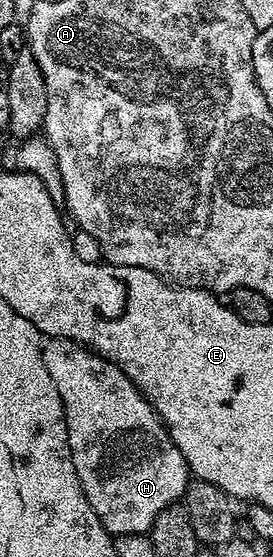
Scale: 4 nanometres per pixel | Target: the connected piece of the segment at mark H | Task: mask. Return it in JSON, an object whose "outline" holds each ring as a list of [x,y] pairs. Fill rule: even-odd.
{"outline":[[[62,338],[48,339],[43,346],[43,361],[45,362],[45,370],[49,370],[49,378],[53,378],[53,386],[57,386],[57,394],[61,394],[67,433],[69,434],[69,450],[73,458],[73,470],[77,470],[81,490],[85,490],[85,498],[89,502],[89,506],[93,506],[93,514],[97,514],[97,518],[101,518],[101,526],[105,526],[105,530],[111,533],[112,537],[124,536],[125,534],[142,536],[150,533],[157,514],[161,514],[161,510],[171,507],[172,504],[180,503],[186,497],[189,483],[189,469],[185,458],[181,454],[181,450],[177,450],[177,446],[171,441],[171,435],[167,433],[167,428],[155,413],[154,406],[139,393],[139,387],[117,367],[114,360],[106,360],[104,356],[97,355],[91,349],[84,348],[77,342]]]}

